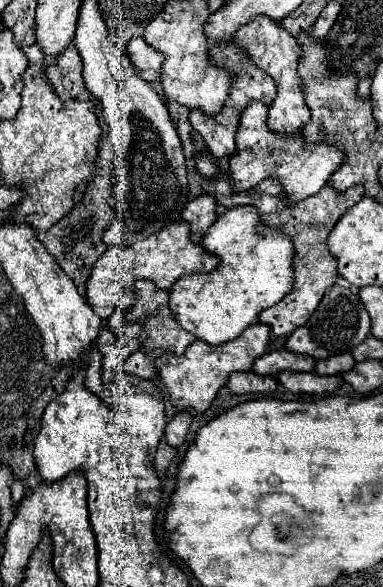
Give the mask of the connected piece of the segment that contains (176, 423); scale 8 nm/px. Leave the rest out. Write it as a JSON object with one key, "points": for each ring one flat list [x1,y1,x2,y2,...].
{"points":[[177,413,165,429,165,441,173,447,179,447,185,441,189,425,191,425,191,415,189,413]]}

